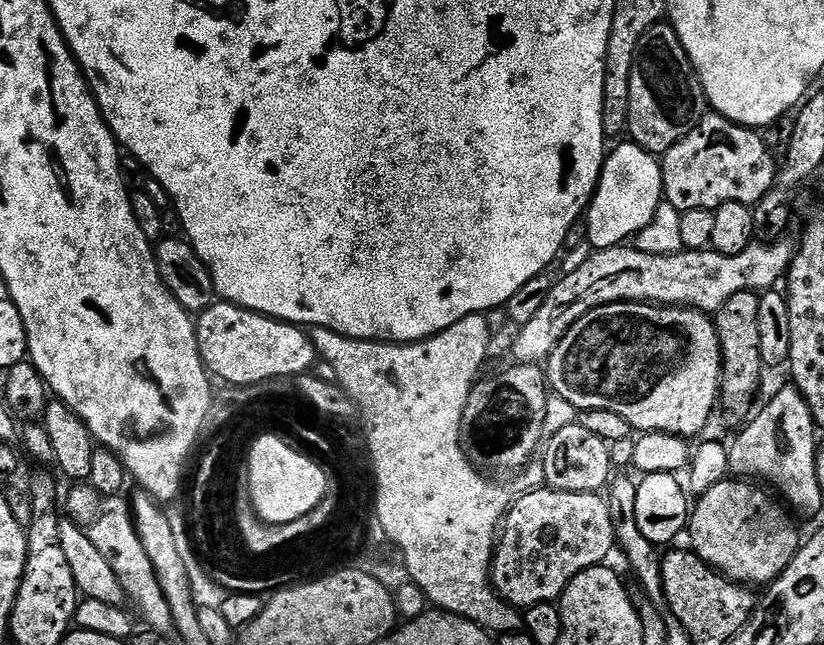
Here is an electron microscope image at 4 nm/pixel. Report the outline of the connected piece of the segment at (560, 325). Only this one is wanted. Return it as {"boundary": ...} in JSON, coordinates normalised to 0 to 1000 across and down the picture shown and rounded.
{"boundary":[[[953,369],[941,372],[937,378],[925,378],[914,375],[900,394],[882,397],[868,388],[834,389],[814,392],[812,397],[800,397],[799,394],[779,392],[772,381],[751,381],[740,386],[720,389],[711,398],[695,422],[686,425],[681,434],[676,433],[667,450],[667,462],[663,462],[663,474],[643,493],[630,510],[626,529],[621,533],[621,558],[627,564],[654,564],[659,566],[670,544],[682,530],[682,524],[716,481],[729,478],[737,471],[755,471],[758,468],[775,468],[779,471],[795,471],[797,474],[809,474],[812,478],[843,478],[846,484],[867,487],[891,456],[902,453],[915,453],[926,456],[941,448],[942,440],[953,433],[958,412],[961,411],[964,395],[964,378],[960,371]]]}

